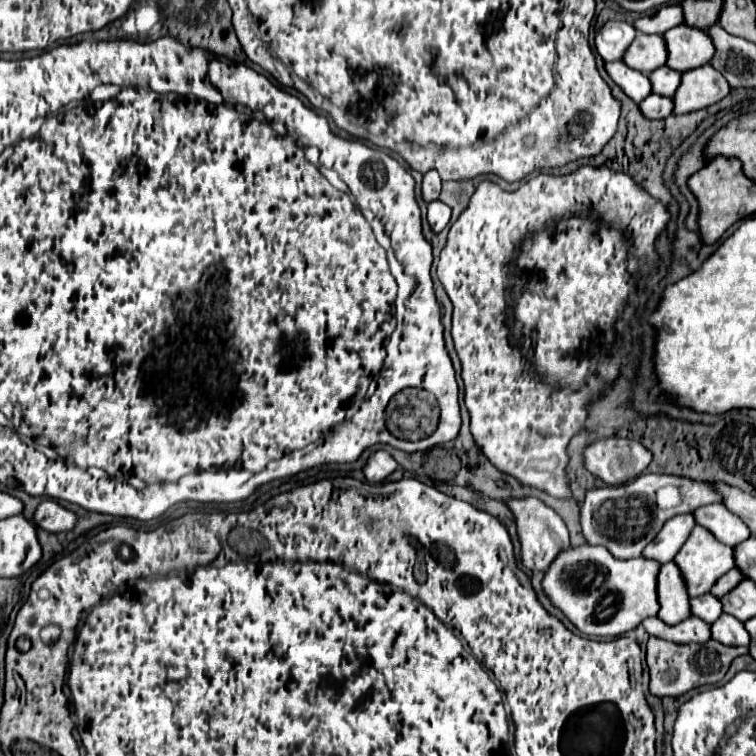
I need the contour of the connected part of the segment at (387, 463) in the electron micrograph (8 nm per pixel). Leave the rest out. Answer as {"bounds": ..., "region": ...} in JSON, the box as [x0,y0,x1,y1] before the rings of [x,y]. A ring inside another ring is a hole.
{"bounds":[363,451,399,483],"region":[[[377,451],[377,453],[373,453],[373,455],[369,457],[363,473],[365,473],[367,481],[371,481],[371,483],[381,483],[381,481],[385,481],[385,479],[387,479],[393,471],[397,471],[397,469],[399,469],[397,461],[395,461],[387,451]]]}

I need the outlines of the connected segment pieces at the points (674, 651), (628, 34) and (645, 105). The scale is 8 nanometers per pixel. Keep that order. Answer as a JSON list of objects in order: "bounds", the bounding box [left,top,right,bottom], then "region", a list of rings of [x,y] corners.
[{"bounds":[647,637,747,697],"region":[[[649,637],[647,641],[647,665],[649,665],[649,689],[653,695],[657,697],[665,697],[665,695],[683,695],[691,689],[695,689],[697,685],[715,685],[719,683],[731,661],[739,655],[747,653],[747,647],[731,647],[731,645],[721,645],[719,641],[711,639],[707,643],[671,643],[659,637]]]},{"bounds":[595,21,639,61],"region":[[[607,21],[595,37],[595,51],[605,61],[619,61],[637,33],[639,31],[627,21]]]},{"bounds":[639,93,673,119],"region":[[[651,93],[639,105],[641,105],[641,113],[645,113],[645,117],[649,117],[649,119],[665,119],[673,113],[673,99],[661,97],[657,93]]]}]

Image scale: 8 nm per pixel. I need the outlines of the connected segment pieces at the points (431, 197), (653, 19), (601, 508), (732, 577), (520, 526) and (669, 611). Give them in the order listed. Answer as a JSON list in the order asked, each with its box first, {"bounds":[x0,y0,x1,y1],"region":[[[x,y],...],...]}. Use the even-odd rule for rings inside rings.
[{"bounds":[423,169,441,203],"region":[[[431,169],[423,177],[423,199],[427,203],[435,201],[435,199],[439,199],[439,193],[441,193],[441,177],[439,177],[437,169]]]},{"bounds":[633,3,685,33],"region":[[[679,3],[673,5],[663,5],[657,13],[653,15],[645,15],[641,19],[637,19],[633,25],[637,25],[637,29],[641,29],[641,33],[665,33],[677,25],[683,25],[685,17],[683,17],[683,9]]]},{"bounds":[581,475,723,559],"region":[[[639,475],[637,479],[623,485],[607,485],[599,489],[589,489],[581,507],[581,527],[589,545],[605,545],[615,557],[631,559],[641,557],[643,549],[661,531],[663,523],[679,513],[695,511],[701,505],[723,503],[723,495],[713,483],[695,481],[679,475]],[[661,485],[677,485],[683,489],[683,503],[673,509],[659,509],[655,503],[655,493]]]},{"bounds":[711,569,745,597],"region":[[[731,569],[729,573],[725,573],[725,577],[721,577],[721,581],[717,581],[717,585],[713,585],[711,593],[717,595],[717,597],[723,597],[723,595],[727,595],[743,577],[745,577],[745,575],[743,575],[741,569]]]},{"bounds":[507,497,571,571],"region":[[[535,497],[511,499],[511,501],[507,501],[507,505],[515,513],[515,519],[517,519],[517,533],[519,533],[519,541],[521,541],[523,565],[531,571],[547,571],[549,565],[557,559],[557,555],[571,547],[565,521],[551,507],[545,507],[543,501],[539,501]]]},{"bounds":[657,561,691,625],"region":[[[675,561],[661,565],[661,573],[657,577],[657,593],[659,593],[659,601],[661,601],[659,617],[665,623],[675,625],[675,623],[681,623],[683,619],[691,617],[687,583],[681,575],[681,569],[675,565]]]}]

